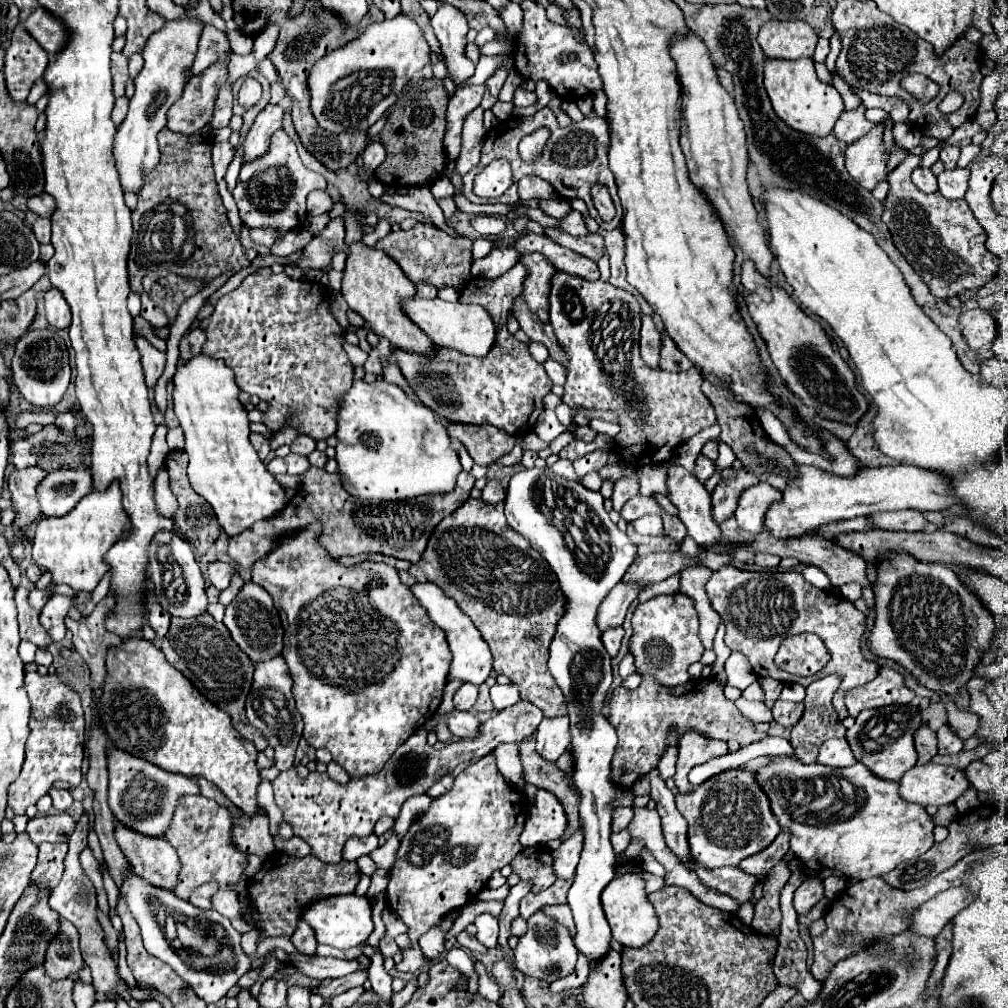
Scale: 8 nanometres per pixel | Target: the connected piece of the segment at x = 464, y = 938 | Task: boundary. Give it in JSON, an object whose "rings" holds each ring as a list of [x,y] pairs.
{"rings":[[[463,930],[461,934],[457,934],[457,936],[455,936],[455,940],[457,940],[457,942],[459,942],[459,946],[461,946],[461,948],[465,948],[465,950],[481,952],[481,954],[483,954],[483,952],[487,952],[487,948],[483,948],[483,946],[479,944],[479,940],[477,940],[475,936],[469,936],[465,930]]]}

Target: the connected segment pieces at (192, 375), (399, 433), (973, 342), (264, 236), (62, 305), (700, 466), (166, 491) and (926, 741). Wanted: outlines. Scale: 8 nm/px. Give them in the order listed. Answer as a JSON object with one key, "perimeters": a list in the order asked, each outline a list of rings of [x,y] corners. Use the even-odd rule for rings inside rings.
{"perimeters":[[[[200,353],[185,363],[177,364],[177,374],[173,376],[173,400],[175,414],[185,432],[185,452],[189,456],[187,476],[191,488],[213,506],[219,526],[229,538],[249,530],[257,520],[275,516],[289,502],[283,486],[267,472],[265,464],[259,460],[255,448],[249,442],[249,420],[237,394],[239,388],[235,386],[233,370],[227,368],[221,359],[206,358]]],[[[355,380],[345,398],[339,400],[337,412],[337,448],[335,460],[339,466],[339,476],[343,488],[355,498],[375,498],[375,500],[401,500],[415,498],[423,494],[449,492],[455,486],[457,474],[461,472],[459,456],[451,448],[451,438],[447,428],[435,418],[431,410],[411,400],[399,386],[387,380],[375,380],[367,384],[365,380]]],[[[981,308],[963,312],[959,316],[959,324],[961,324],[961,334],[967,340],[967,346],[971,350],[989,348],[997,334],[997,324],[993,320],[993,314],[985,312]]],[[[253,228],[249,232],[251,232],[253,242],[257,242],[259,246],[267,246],[267,248],[273,246],[275,234],[277,234],[277,230],[271,230],[271,228]]],[[[51,288],[45,294],[45,312],[47,312],[49,324],[55,328],[67,328],[71,324],[71,310],[69,310],[63,294],[55,288]]],[[[699,454],[695,460],[695,468],[693,468],[693,476],[699,482],[707,482],[713,476],[713,460],[709,460],[707,456]]],[[[164,467],[157,473],[154,488],[157,510],[159,510],[163,516],[172,519],[173,512],[177,509],[177,500],[169,486],[169,475]]],[[[927,724],[915,732],[915,748],[919,754],[919,764],[927,764],[937,754],[937,734]]]]}

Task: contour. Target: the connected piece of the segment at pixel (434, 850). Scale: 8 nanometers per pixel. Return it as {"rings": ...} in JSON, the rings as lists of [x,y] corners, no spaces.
{"rings":[[[487,754],[481,760],[469,764],[461,774],[457,774],[453,788],[447,794],[431,800],[429,810],[409,826],[397,850],[395,864],[391,866],[387,886],[389,904],[409,926],[409,938],[413,942],[413,948],[403,950],[403,960],[395,966],[399,972],[419,972],[421,968],[427,968],[429,962],[423,958],[417,944],[419,936],[425,934],[431,926],[435,926],[445,914],[455,912],[457,908],[473,900],[485,888],[491,874],[509,864],[515,858],[515,854],[519,854],[519,834],[525,826],[527,812],[529,806],[525,802],[525,796],[505,782],[505,778],[499,774],[495,766],[495,756]]]}

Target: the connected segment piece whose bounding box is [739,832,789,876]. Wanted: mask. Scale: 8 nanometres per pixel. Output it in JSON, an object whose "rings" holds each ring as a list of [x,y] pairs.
{"rings":[[[781,832],[767,850],[761,850],[759,854],[745,858],[739,864],[739,868],[751,876],[767,876],[773,870],[773,866],[785,856],[787,850],[789,850],[789,834]]]}

